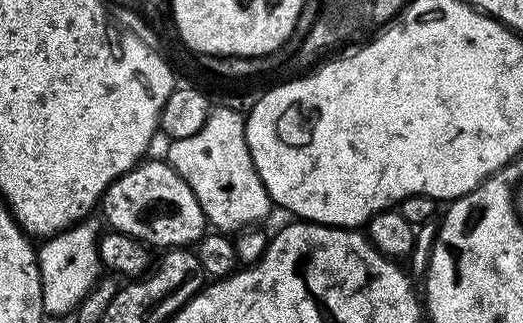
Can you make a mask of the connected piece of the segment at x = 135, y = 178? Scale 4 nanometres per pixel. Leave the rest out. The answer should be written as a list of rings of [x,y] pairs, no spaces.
[[[142,160],[134,169],[115,179],[115,183],[111,183],[101,196],[99,209],[108,228],[144,241],[150,247],[158,245],[161,251],[196,246],[197,240],[207,231],[199,199],[195,199],[191,187],[183,183],[181,176],[169,166],[168,160],[149,160]]]

